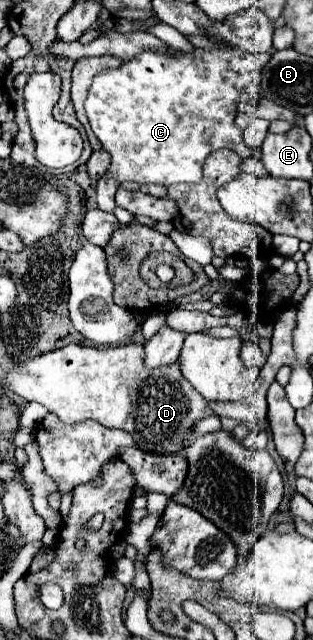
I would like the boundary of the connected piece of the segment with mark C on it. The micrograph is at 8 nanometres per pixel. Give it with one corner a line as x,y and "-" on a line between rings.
217,43
219,49
215,51
207,51
207,49
197,49
193,55
187,55
187,53
177,53
177,57
173,55
159,55
159,53
139,53
135,55
131,61
125,61
121,63
117,69
105,69
101,73
97,73
93,77
93,83
91,83
91,89
89,89
89,97
85,101
85,111
87,111
87,117
89,117
89,123
91,123
91,129
93,133
97,135
97,139
103,143
103,149
109,153
111,157
111,165
109,169
103,173
105,179
115,179
119,183
125,183
125,181
135,181
139,185
163,185
163,187
169,187
173,183
199,183
201,181
201,165
205,161
205,157
211,153
211,151
217,151
217,149
231,149
235,151
239,157
249,157
251,151
249,147
245,145
243,141
243,131
235,127
233,119
237,115
237,101
247,101
251,99
251,93
259,93
259,81
261,81
261,71
263,67
267,65
267,61
271,59
269,53
261,53
261,55
255,55
255,53
249,53
249,51
243,51
239,47
231,47
231,45
223,45
223,43

